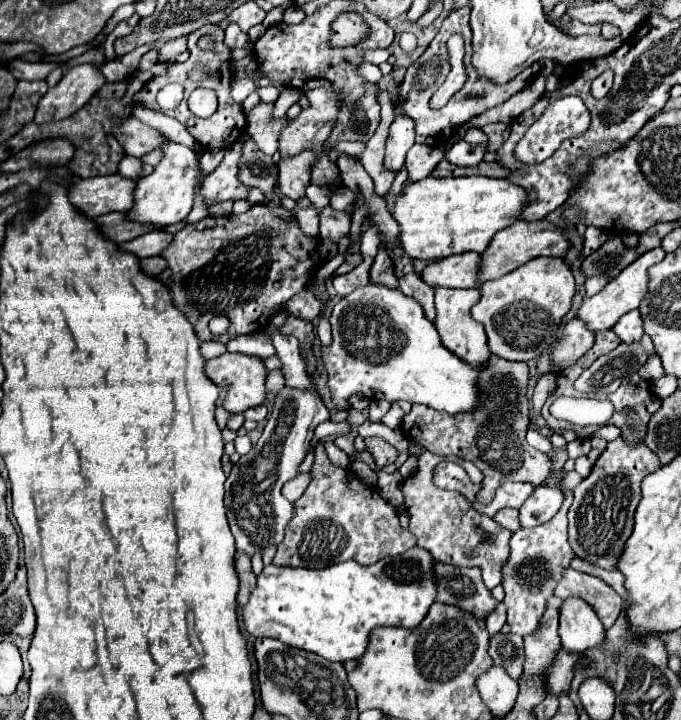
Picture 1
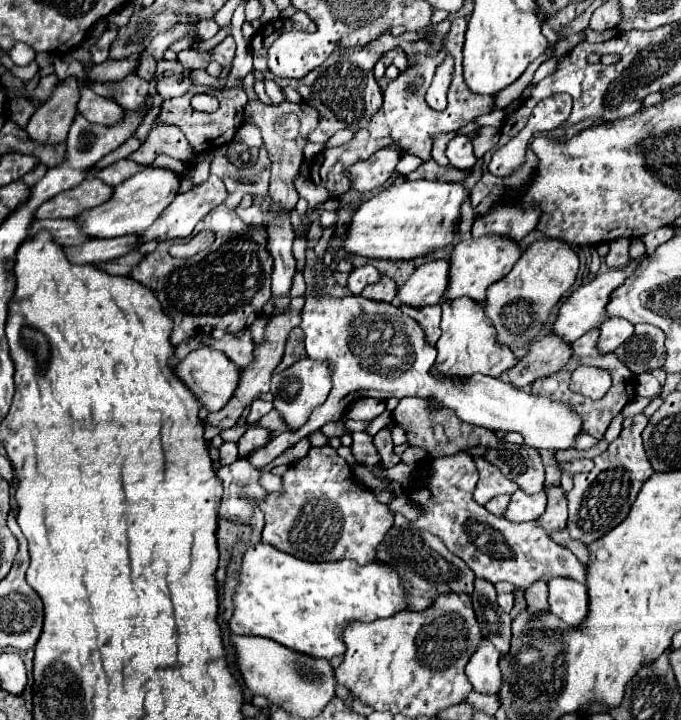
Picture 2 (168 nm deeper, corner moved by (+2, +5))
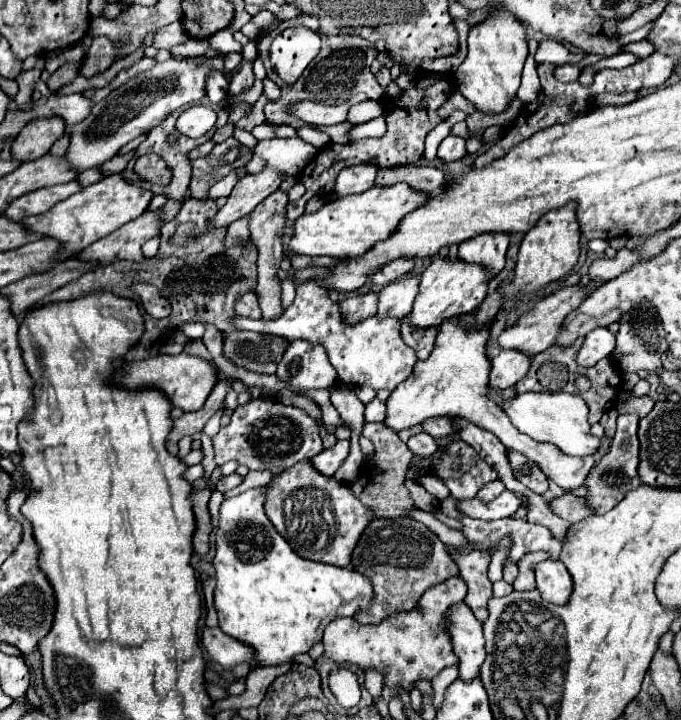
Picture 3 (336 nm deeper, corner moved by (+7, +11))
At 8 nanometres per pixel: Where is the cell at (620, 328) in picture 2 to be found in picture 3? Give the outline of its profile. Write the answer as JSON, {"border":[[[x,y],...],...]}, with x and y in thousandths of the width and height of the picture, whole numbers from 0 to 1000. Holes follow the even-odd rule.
{"border":[[[872,456],[866,464],[860,464],[858,469],[858,478],[849,489],[849,506],[855,508],[872,508],[878,500],[890,497],[899,492],[902,486],[902,472],[905,467],[890,456]]]}

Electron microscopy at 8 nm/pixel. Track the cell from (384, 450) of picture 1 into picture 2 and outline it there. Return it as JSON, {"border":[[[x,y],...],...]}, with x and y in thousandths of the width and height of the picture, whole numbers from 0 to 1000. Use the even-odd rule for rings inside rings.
{"border":[[[521,600],[518,603],[518,617],[515,617],[515,628],[518,636],[524,639],[527,647],[551,647],[557,642],[557,631],[554,622],[548,619],[548,611],[542,603],[536,600]]]}

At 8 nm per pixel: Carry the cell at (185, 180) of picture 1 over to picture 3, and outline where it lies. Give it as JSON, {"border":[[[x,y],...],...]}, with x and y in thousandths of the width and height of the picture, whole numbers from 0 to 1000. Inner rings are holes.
{"border":[[[162,242],[153,250],[129,258],[129,261],[120,261],[117,267],[106,269],[103,275],[85,281],[68,297],[38,303],[35,311],[50,322],[88,333],[97,342],[94,353],[88,353],[88,356],[97,358],[100,353],[123,347],[135,336],[164,325],[170,317],[176,317],[185,308],[211,297],[211,292],[217,289],[223,275],[226,275],[226,269],[220,264],[200,258],[197,253],[188,253],[179,242]]]}

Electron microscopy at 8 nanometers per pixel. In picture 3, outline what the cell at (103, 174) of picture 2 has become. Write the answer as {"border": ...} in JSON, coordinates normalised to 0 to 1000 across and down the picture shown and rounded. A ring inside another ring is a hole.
{"border":[[[132,233],[132,236],[123,236],[123,239],[115,244],[115,250],[117,250],[117,256],[120,256],[120,258],[141,256],[141,253],[147,253],[150,247],[153,247],[153,239],[150,239],[147,233]]]}

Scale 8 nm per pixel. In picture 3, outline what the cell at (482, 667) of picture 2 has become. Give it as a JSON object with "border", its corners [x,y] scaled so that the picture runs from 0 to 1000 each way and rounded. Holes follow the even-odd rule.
{"border":[[[681,836],[664,842],[661,850],[664,861],[664,897],[670,911],[675,914],[673,922],[673,942],[681,947],[693,947],[705,939],[705,925],[714,917],[711,900],[711,869]]]}

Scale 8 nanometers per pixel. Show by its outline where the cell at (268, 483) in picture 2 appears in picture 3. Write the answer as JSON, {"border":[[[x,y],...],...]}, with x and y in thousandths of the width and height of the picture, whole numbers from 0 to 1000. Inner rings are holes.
{"border":[[[349,658],[329,661],[329,664],[323,667],[323,672],[320,672],[320,678],[317,678],[317,681],[323,681],[323,683],[335,683],[335,681],[347,678],[347,675],[349,675],[355,667],[358,667],[358,664],[355,664],[355,661],[349,661]]]}

